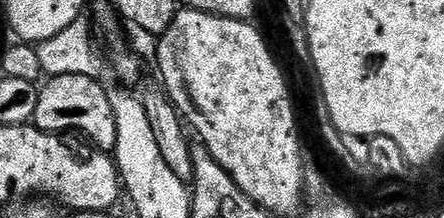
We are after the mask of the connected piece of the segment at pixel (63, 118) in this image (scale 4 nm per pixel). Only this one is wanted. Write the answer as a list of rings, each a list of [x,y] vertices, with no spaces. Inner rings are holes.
[[[55,75],[47,78],[41,87],[42,92],[34,103],[33,126],[41,131],[77,133],[102,151],[113,152],[116,145],[116,117],[103,84],[83,75]]]

